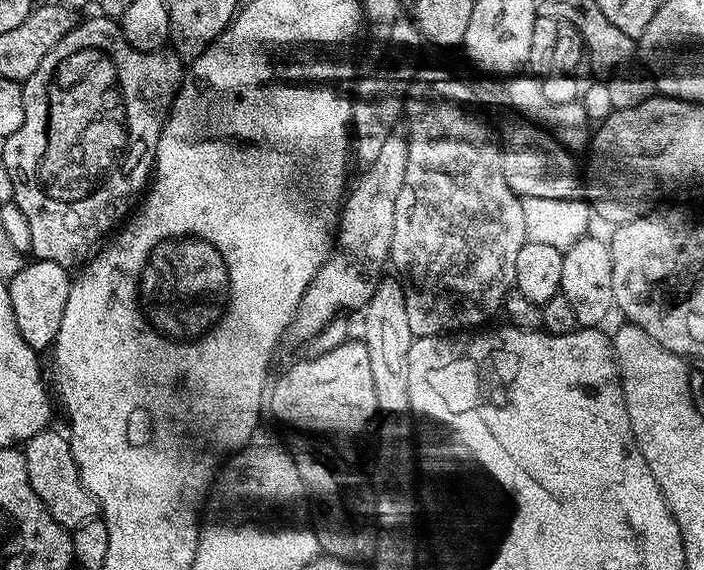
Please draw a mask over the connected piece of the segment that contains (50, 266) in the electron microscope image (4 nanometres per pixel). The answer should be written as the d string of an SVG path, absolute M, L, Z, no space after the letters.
M37 259L29 263L18 278L14 278L12 284L7 285L10 306L14 306L14 318L18 318L18 326L22 326L22 334L44 350L46 346L55 345L56 338L60 334L60 327L66 318L66 310L70 302L70 294L74 283L69 269L58 266L58 262Z

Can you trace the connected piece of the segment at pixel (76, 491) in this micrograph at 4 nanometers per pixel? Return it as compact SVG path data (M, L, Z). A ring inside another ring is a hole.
M52 430L34 434L34 438L30 438L27 444L23 445L22 451L26 458L26 474L30 478L34 494L38 494L38 502L42 502L46 510L50 510L50 518L54 518L54 522L58 522L67 530L73 524L86 519L93 511L94 505L75 477L65 437L55 436L56 434Z

